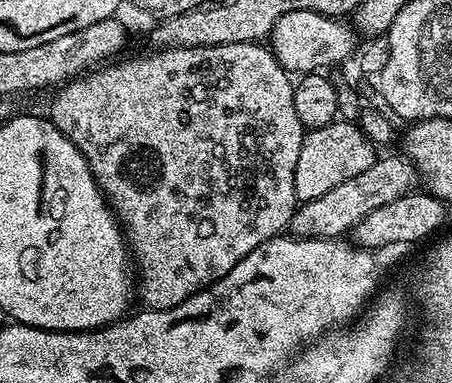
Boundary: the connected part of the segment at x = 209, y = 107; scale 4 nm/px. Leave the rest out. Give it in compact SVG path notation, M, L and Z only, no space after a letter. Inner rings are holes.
M238 42L237 44L215 44L214 46L206 46L205 48L162 48L153 51L151 54L153 56L140 56L137 60L121 59L119 62L109 63L99 70L89 71L79 78L68 81L57 91L61 92L52 100L50 119L53 126L58 130L62 130L62 134L66 134L66 138L70 138L70 142L74 142L74 146L78 146L78 150L87 158L88 165L92 167L92 173L96 179L97 186L100 187L100 191L103 192L105 200L108 201L109 208L115 212L116 218L120 222L120 227L126 237L126 243L131 255L134 257L135 267L136 264L140 267L140 276L138 272L139 299L141 296L148 303L145 305L149 309L159 310L178 306L186 298L190 298L196 292L202 291L209 284L213 284L216 280L221 280L223 276L230 274L230 270L234 270L234 266L238 266L238 262L242 262L242 258L246 258L246 254L250 254L255 248L262 246L262 242L272 240L274 237L281 235L291 225L292 216L298 207L298 201L294 194L294 166L298 164L298 150L302 150L302 142L304 141L304 133L306 130L302 126L302 122L298 122L298 114L294 114L294 94L292 93L294 87L293 77L276 61L276 55L272 53L271 47L265 46L263 43L247 44L246 42Z

